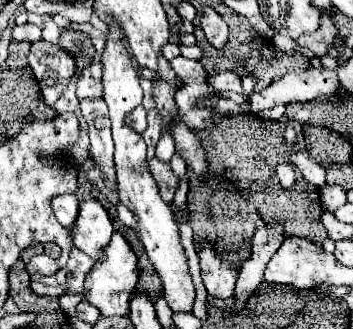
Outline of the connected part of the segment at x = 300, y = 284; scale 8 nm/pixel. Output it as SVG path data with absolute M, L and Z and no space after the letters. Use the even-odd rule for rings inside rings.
M287 238L283 242L283 248L275 252L275 256L269 260L263 280L267 284L285 284L293 286L297 290L311 290L313 292L313 258L333 258L333 254L327 254L321 246L305 240L305 238Z

